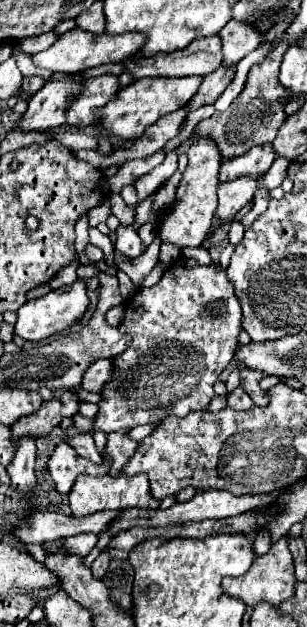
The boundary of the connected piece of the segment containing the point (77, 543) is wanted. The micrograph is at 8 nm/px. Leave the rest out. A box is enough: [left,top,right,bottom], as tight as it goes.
[42,534,98,556]

